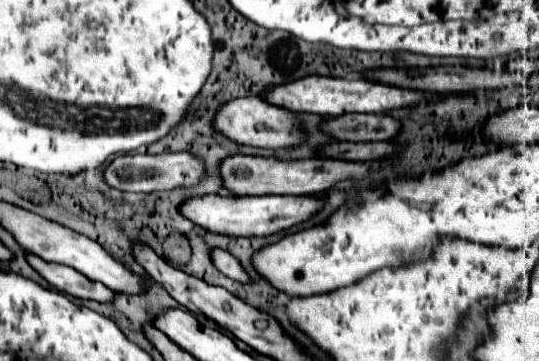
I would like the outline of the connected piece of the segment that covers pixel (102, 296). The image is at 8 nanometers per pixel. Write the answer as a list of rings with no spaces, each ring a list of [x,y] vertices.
[[[35,254],[27,256],[27,262],[51,284],[55,286],[59,292],[77,296],[77,298],[87,298],[87,300],[97,300],[103,304],[111,304],[115,300],[115,292],[109,290],[105,284],[101,282],[93,282],[89,278],[85,278],[81,272],[69,268],[69,266],[61,266],[61,264],[51,264],[45,262],[41,258],[37,258]]]

